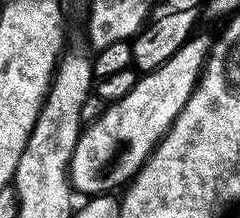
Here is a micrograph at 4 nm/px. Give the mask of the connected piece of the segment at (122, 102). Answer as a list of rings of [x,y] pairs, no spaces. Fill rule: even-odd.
[[[196,40],[187,41],[177,49],[175,56],[168,58],[162,66],[142,73],[126,95],[106,105],[106,110],[90,126],[88,123],[80,132],[73,157],[69,161],[68,177],[71,179],[72,189],[78,195],[85,194],[83,196],[108,195],[116,191],[116,186],[124,187],[132,180],[138,170],[145,165],[157,143],[173,127],[173,122],[179,116],[179,112],[183,112],[187,100],[197,87],[197,80],[201,77],[206,61],[207,46]]]

